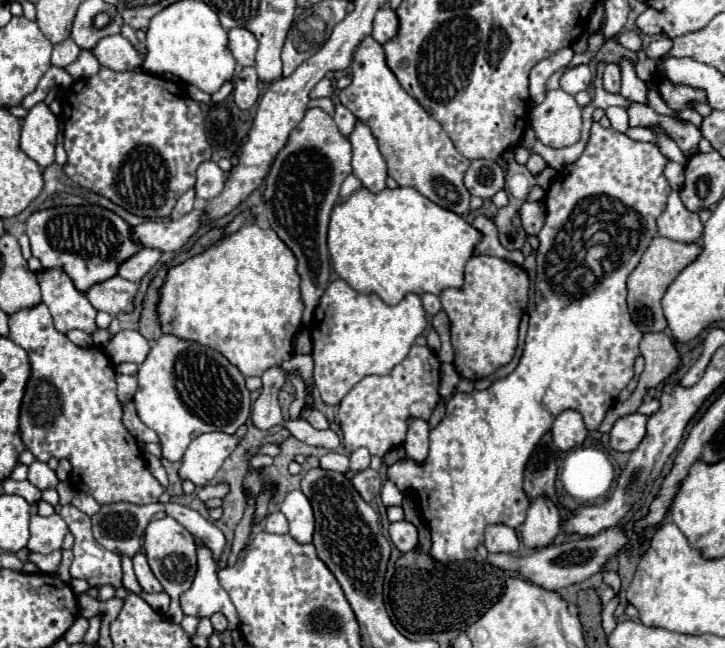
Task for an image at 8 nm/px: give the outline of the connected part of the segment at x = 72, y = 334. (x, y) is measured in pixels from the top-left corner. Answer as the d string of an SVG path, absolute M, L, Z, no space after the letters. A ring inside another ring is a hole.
M73 329L73 331L67 331L65 335L67 335L75 345L81 345L81 347L93 346L91 335L86 334L85 331L77 331L77 329Z

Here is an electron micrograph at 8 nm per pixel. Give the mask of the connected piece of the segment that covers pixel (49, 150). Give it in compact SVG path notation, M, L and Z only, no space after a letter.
M37 103L23 119L21 149L41 167L49 167L55 163L57 133L59 129L55 115L45 103Z

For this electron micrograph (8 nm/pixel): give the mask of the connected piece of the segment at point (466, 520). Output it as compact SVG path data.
M593 123L591 137L589 137L589 143L587 143L583 155L575 163L563 167L555 175L555 179L553 179L553 183L551 183L551 187L547 191L547 197L545 197L547 219L545 219L545 225L543 225L543 229L539 233L539 249L537 249L537 307L535 307L535 311L529 317L529 331L527 331L527 337L525 337L527 343L525 343L523 355L519 359L519 365L515 367L513 373L509 373L503 379L493 381L483 391L453 393L451 399L447 399L447 413L445 413L443 421L435 429L431 429L427 459L417 463L417 461L407 457L407 459L399 459L397 463L389 465L389 469L387 469L387 479L393 481L403 495L413 493L413 497L419 501L421 515L429 523L429 531L431 531L431 551L429 553L431 553L431 557L435 561L449 563L449 561L469 561L469 559L475 559L477 557L477 547L483 545L483 533L485 533L487 525L501 523L501 525L513 527L513 529L517 525L521 525L525 521L525 513L527 513L527 507L529 507L529 501L531 501L527 497L527 493L523 491L525 465L527 465L527 459L529 459L531 451L539 443L539 439L553 425L555 417L561 411L565 411L565 409L577 409L583 415L583 421L585 421L587 429L593 431L605 419L605 413L615 403L619 391L633 379L633 363L635 363L635 357L640 355L637 345L639 345L642 339L642 332L633 325L633 321L629 317L627 303L625 303L625 297L627 297L625 281L627 281L629 273L637 267L639 259L645 253L645 249L651 243L651 239L655 237L655 231L657 231L655 221L665 211L667 197L671 193L671 187L669 187L669 183L667 183L667 179L663 175L665 163L667 163L667 159L659 153L659 149L655 145L633 141L625 133L619 133L615 129L603 129L599 123Z

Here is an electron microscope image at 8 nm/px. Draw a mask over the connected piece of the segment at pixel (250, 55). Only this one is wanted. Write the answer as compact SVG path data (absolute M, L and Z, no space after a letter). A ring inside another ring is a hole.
M231 29L229 33L229 49L239 65L253 67L257 53L257 39L247 29Z

